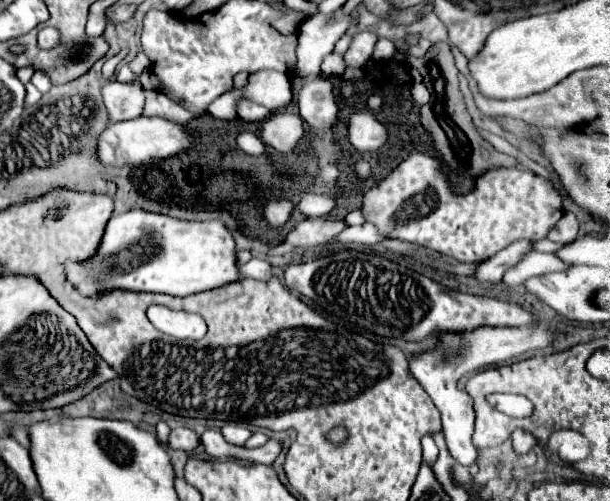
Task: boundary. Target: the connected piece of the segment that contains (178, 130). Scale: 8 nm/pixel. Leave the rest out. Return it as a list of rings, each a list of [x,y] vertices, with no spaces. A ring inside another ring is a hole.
[[[137,117],[131,121],[119,121],[109,125],[99,137],[99,159],[105,165],[125,165],[125,163],[147,163],[151,159],[167,159],[193,147],[193,129],[187,125],[163,119],[163,117]]]

